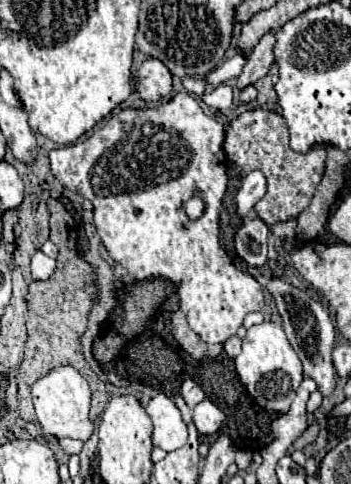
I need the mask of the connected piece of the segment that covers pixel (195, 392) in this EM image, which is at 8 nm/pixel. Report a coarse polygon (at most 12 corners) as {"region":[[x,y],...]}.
{"region":[[185,379],[181,395],[189,407],[205,399],[193,379]]}

